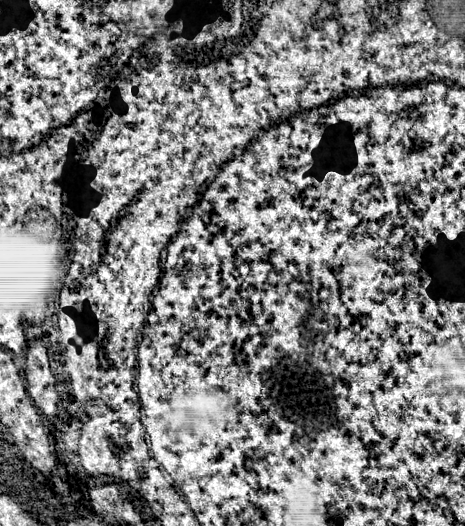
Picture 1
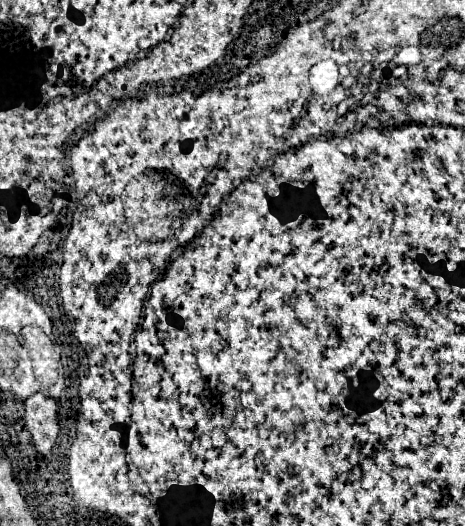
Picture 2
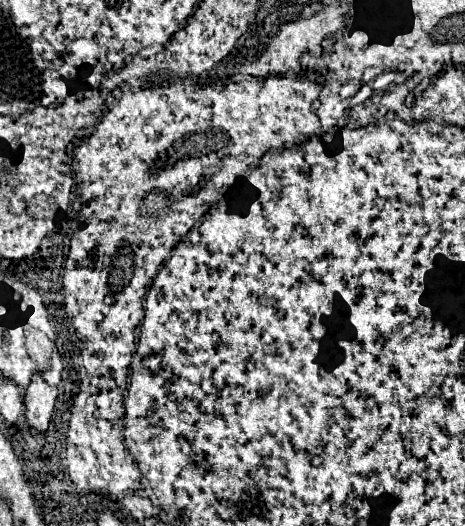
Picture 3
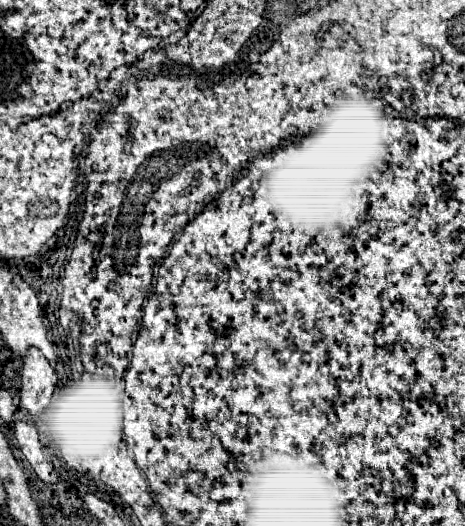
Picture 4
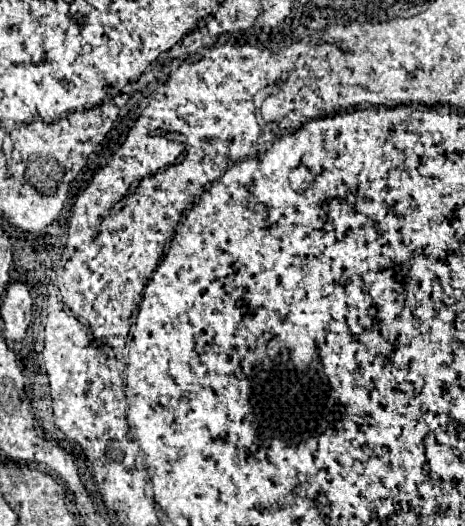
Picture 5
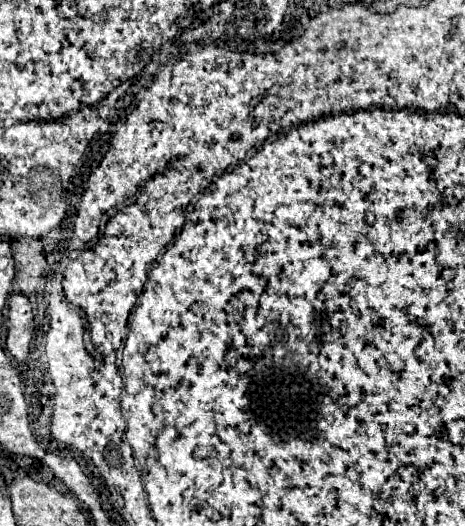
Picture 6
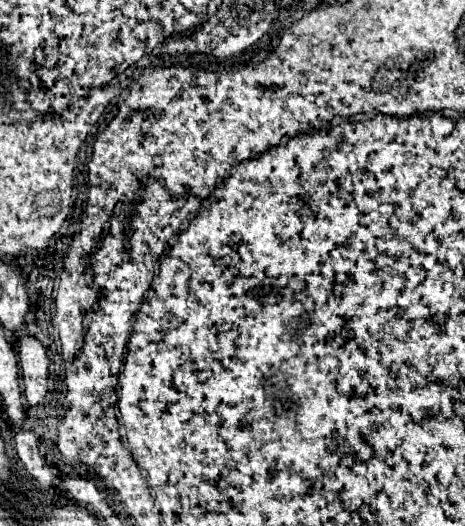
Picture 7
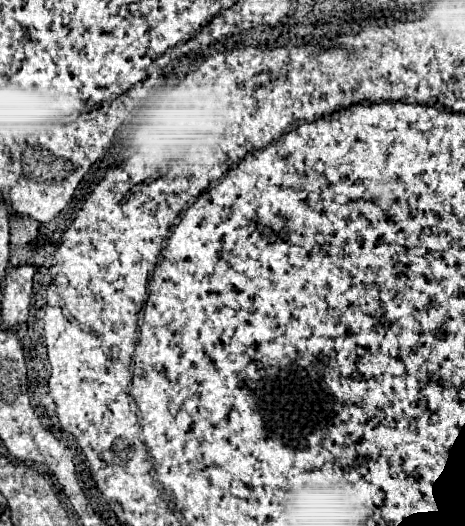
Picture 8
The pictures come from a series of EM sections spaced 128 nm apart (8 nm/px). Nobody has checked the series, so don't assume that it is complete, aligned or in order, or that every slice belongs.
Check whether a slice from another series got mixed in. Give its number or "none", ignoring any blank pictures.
none

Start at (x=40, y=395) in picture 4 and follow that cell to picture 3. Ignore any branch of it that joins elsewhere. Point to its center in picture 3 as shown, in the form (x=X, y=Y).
(x=39, y=401)

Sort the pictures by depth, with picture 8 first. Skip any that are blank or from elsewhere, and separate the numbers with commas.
8, 5, 6, 1, 7, 4, 3, 2

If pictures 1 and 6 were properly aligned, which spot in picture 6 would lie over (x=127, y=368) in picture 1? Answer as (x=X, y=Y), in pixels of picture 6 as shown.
(x=113, y=351)

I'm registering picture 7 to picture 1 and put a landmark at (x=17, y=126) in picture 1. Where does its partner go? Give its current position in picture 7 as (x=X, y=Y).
(x=40, y=96)

